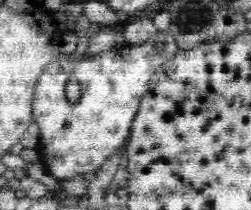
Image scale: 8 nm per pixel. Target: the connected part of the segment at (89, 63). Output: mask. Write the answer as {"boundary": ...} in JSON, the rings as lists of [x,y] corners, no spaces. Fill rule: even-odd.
{"boundary":[[[167,30],[158,31],[143,45],[123,43],[111,51],[103,51],[101,57],[79,61],[75,67],[69,65],[65,55],[49,62],[36,82],[31,103],[32,121],[40,128],[35,149],[45,171],[58,181],[71,179],[96,172],[113,153],[121,151],[129,141],[131,125],[151,77],[178,50],[175,38]],[[155,43],[163,43],[163,49],[155,50]],[[69,75],[77,77],[83,87],[77,103],[69,103],[65,97]]]}

